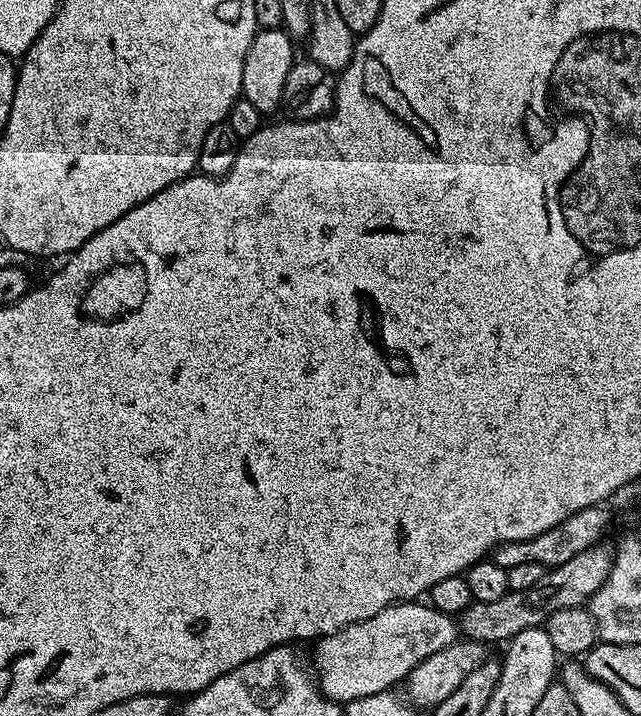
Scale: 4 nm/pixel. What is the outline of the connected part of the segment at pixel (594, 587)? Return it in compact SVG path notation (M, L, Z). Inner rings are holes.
M597 542L591 548L582 550L574 558L555 565L551 570L545 571L544 576L530 590L521 592L509 591L502 598L485 604L472 603L466 611L458 617L458 628L467 639L479 640L491 646L501 640L507 642L527 628L538 628L545 620L558 610L570 610L587 605L593 594L602 587L612 569L614 552L607 548L604 542Z

